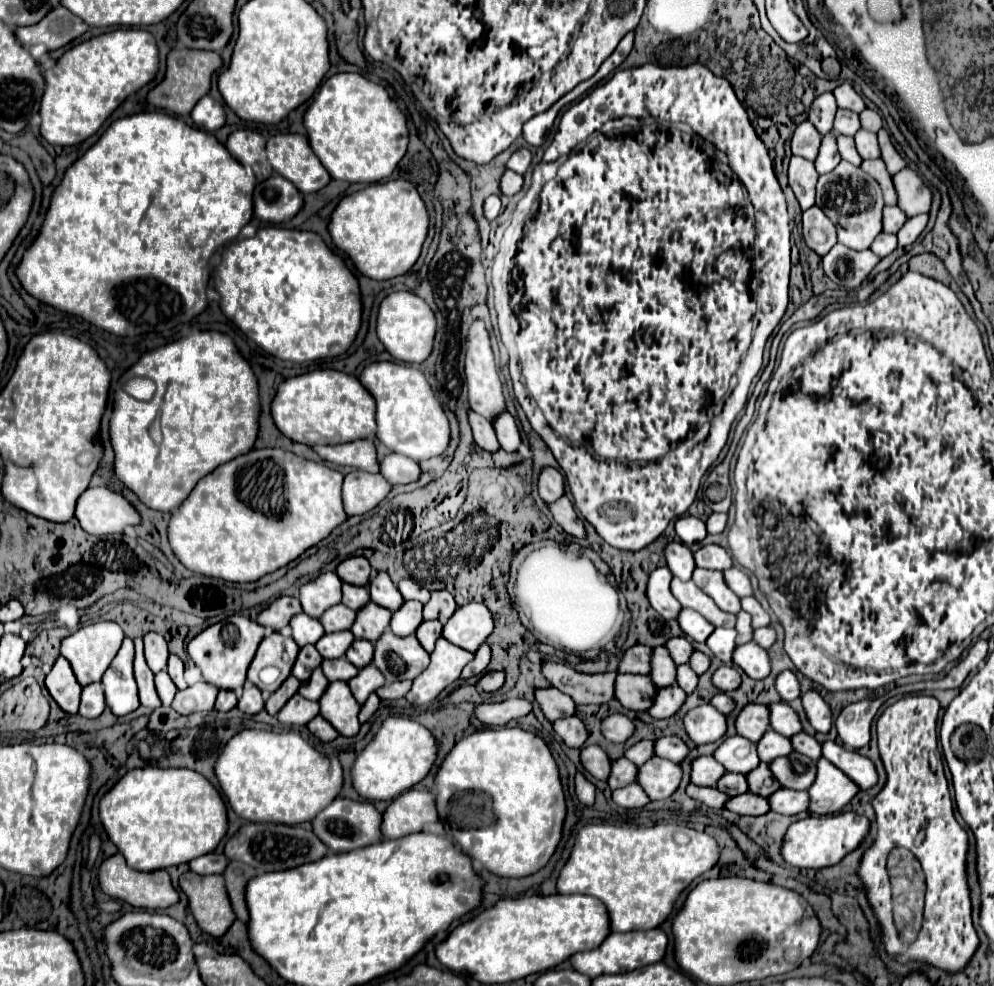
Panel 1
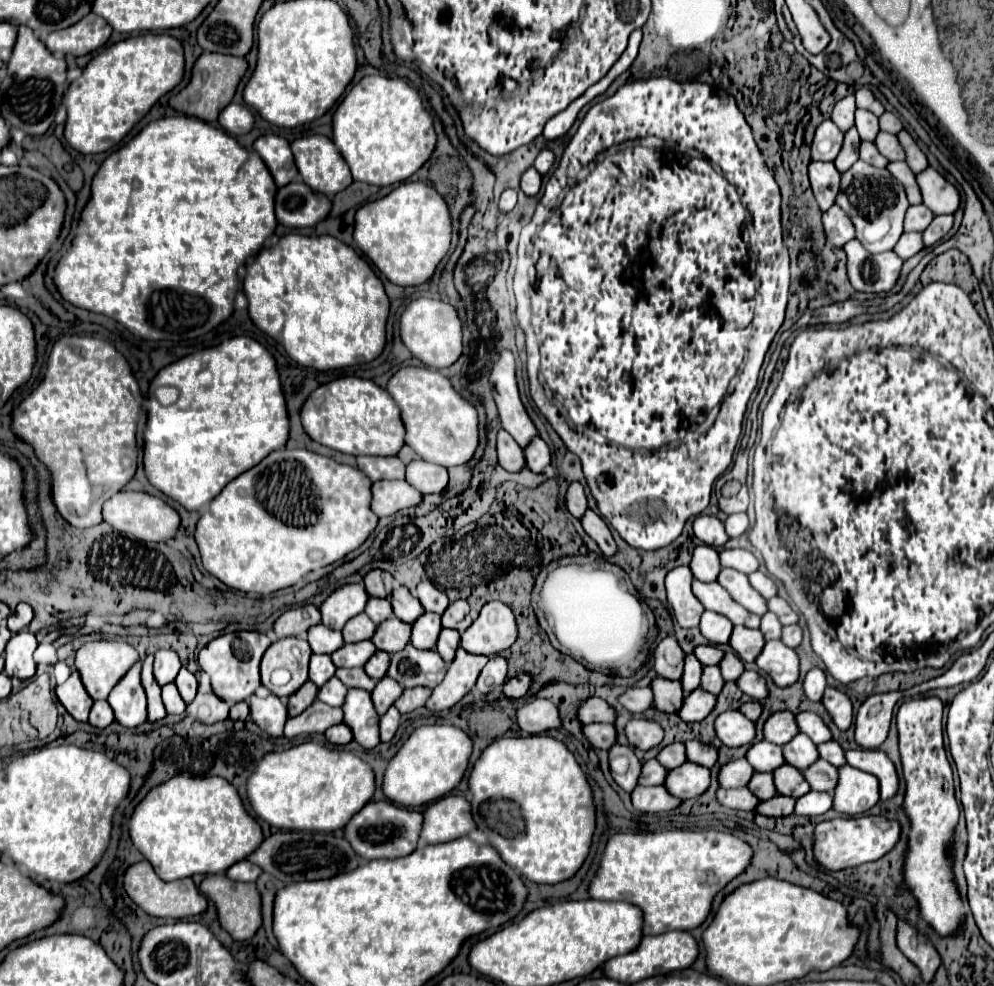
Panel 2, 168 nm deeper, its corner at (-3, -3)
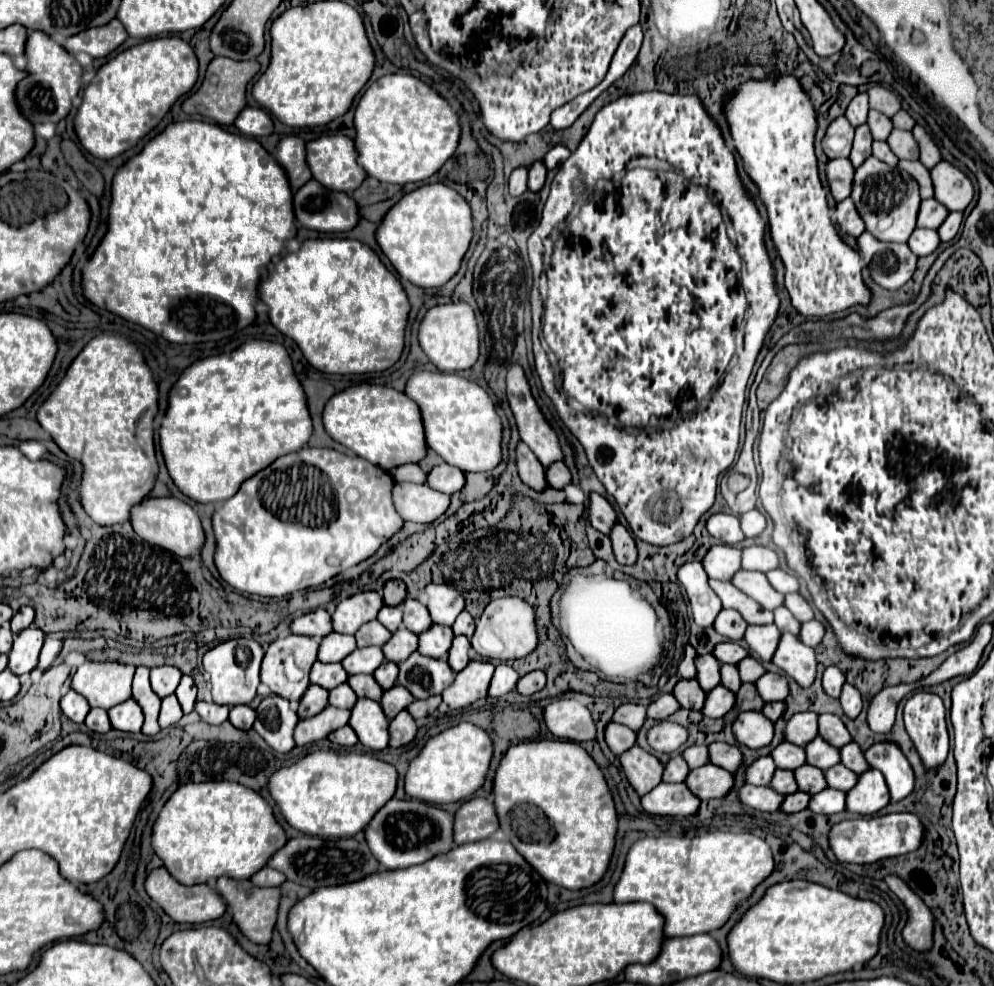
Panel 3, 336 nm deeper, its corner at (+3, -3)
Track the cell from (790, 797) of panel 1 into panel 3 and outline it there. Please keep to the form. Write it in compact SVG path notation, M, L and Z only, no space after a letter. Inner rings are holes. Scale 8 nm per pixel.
M824 789L822 793L816 793L810 801L810 811L822 813L822 815L832 815L840 813L846 809L846 791L840 789Z

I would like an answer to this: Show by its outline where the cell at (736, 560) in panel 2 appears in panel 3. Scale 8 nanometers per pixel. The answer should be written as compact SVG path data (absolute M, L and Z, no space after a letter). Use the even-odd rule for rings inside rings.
M762 545L742 549L742 569L766 573L776 567L780 567L780 555L774 549L762 547Z

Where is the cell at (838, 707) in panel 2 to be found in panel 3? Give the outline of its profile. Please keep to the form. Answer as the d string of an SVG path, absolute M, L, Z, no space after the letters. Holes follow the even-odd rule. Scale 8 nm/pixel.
M846 683L842 689L842 695L840 695L840 703L842 703L842 709L848 717L858 717L862 711L864 699L862 699L862 693L854 685Z

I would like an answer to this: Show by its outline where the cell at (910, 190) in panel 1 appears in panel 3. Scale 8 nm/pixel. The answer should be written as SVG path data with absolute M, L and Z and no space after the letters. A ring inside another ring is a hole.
M942 161L932 169L932 181L936 189L934 197L950 211L964 211L974 199L972 179L948 161Z

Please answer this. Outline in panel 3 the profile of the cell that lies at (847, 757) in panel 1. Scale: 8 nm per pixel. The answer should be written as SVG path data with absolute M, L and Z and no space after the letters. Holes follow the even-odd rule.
M876 743L866 751L866 759L874 769L882 771L890 789L892 803L902 801L914 791L916 775L904 753L894 743Z

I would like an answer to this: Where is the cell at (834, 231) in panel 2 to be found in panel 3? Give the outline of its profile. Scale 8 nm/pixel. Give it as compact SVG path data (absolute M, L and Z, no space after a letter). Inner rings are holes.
M850 199L838 203L834 211L834 219L838 221L838 227L848 235L860 237L866 231L866 223L862 221L862 217L858 217L858 209L854 209L854 201Z

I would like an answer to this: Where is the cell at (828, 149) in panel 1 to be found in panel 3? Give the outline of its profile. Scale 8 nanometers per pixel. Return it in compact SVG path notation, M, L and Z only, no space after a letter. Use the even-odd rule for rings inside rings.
M860 125L856 127L856 137L854 137L854 147L850 153L850 161L854 167L862 165L862 161L866 161L872 155L872 137L870 137L870 127L868 125Z

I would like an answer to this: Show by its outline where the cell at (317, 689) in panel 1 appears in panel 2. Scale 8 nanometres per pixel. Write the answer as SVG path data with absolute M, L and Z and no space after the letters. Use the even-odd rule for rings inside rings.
M332 677L328 679L320 689L318 689L318 699L326 705L332 705L332 707L340 707L344 703L344 697L346 697L346 687L342 685L340 679Z

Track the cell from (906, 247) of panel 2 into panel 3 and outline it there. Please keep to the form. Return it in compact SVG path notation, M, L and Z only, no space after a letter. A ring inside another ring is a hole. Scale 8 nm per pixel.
M916 229L908 241L910 249L918 255L918 257L924 257L924 255L930 255L938 249L940 245L940 237L938 237L938 231L936 229Z

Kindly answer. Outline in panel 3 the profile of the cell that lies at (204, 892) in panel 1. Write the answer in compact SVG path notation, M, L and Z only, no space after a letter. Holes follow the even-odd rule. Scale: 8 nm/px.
M220 877L216 881L216 889L218 893L226 899L230 913L234 917L234 923L240 927L240 931L254 943L262 943L262 945L270 945L272 941L272 933L276 927L276 919L278 919L278 907L280 907L280 899L282 893L278 887L256 887L252 881L236 881L230 877Z

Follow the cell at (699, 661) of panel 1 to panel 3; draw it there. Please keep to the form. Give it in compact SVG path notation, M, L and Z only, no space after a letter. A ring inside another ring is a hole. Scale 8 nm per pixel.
M746 657L744 661L738 663L738 667L740 667L742 685L744 685L744 683L754 683L758 677L762 677L762 673L766 673L764 665L762 665L756 657Z

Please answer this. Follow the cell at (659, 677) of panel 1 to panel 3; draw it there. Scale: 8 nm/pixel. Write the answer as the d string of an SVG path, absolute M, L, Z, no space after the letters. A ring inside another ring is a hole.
M700 653L696 657L696 667L698 667L698 681L704 691L708 692L716 685L720 685L720 667L722 663L714 659L712 653Z

